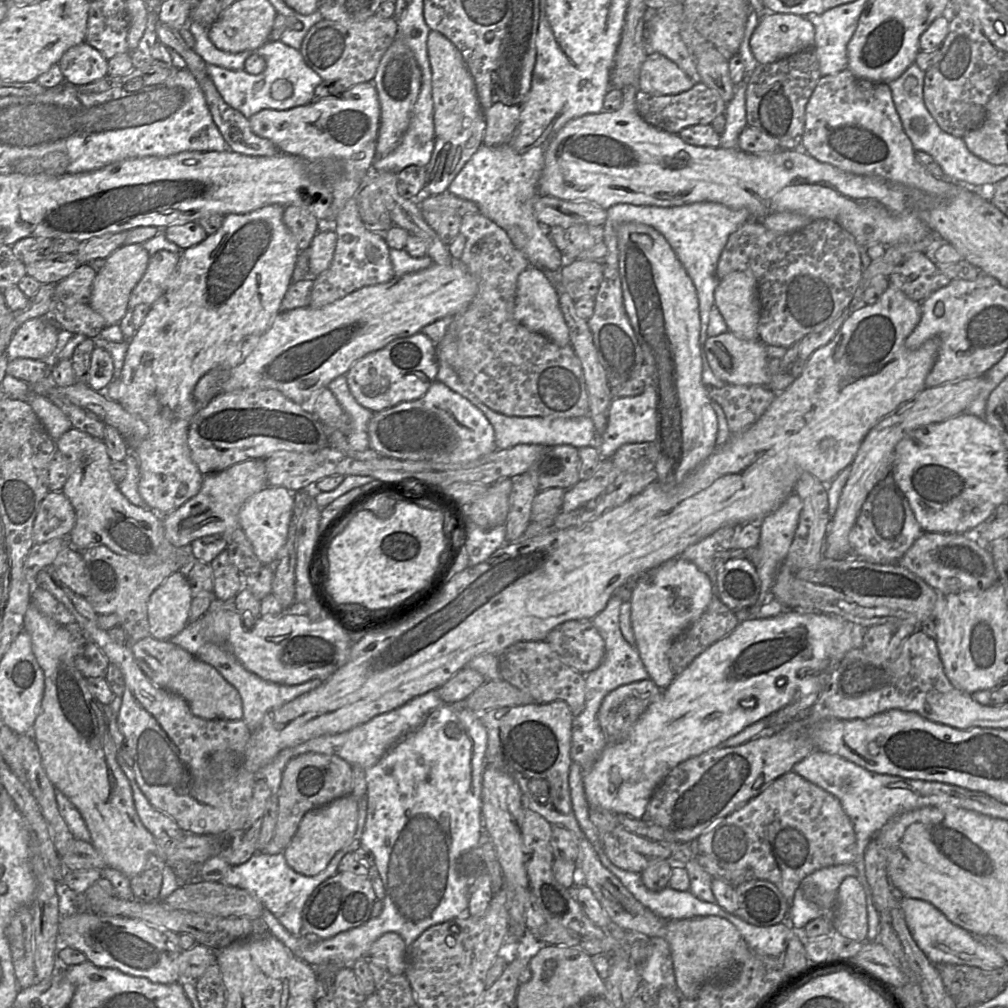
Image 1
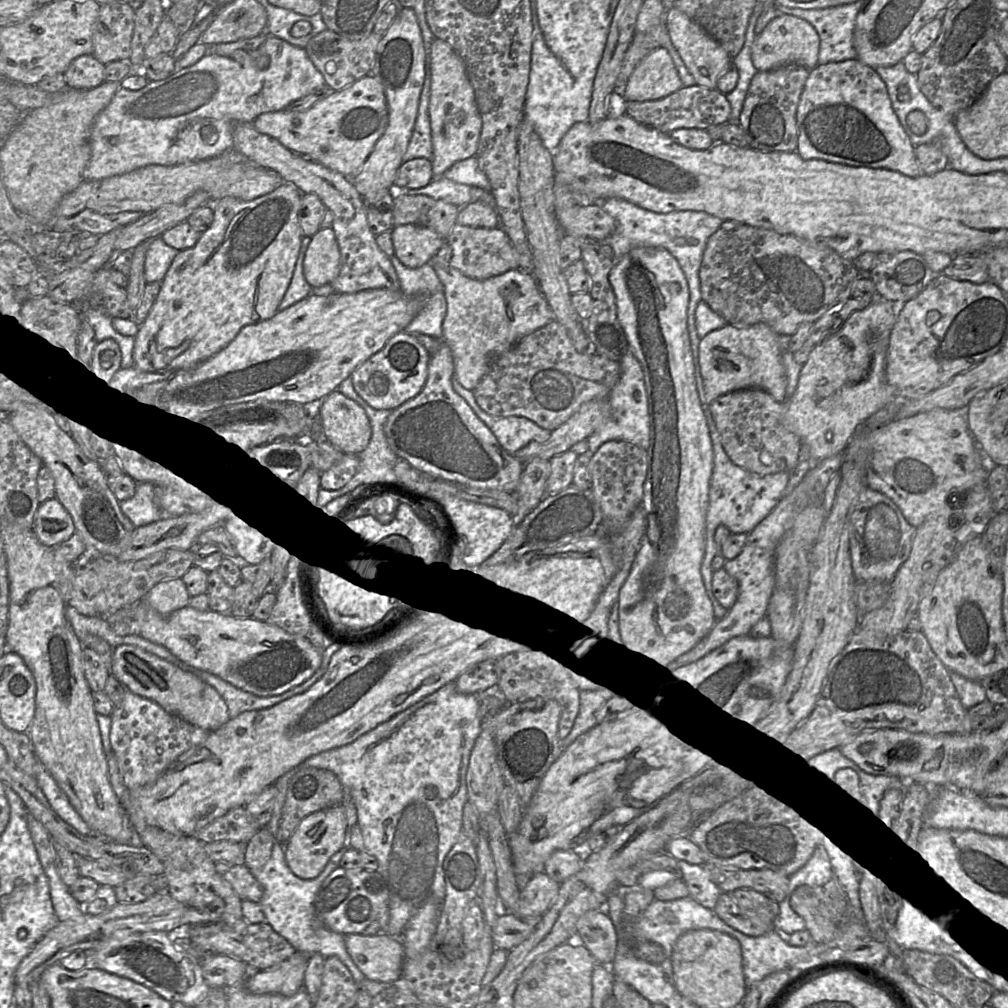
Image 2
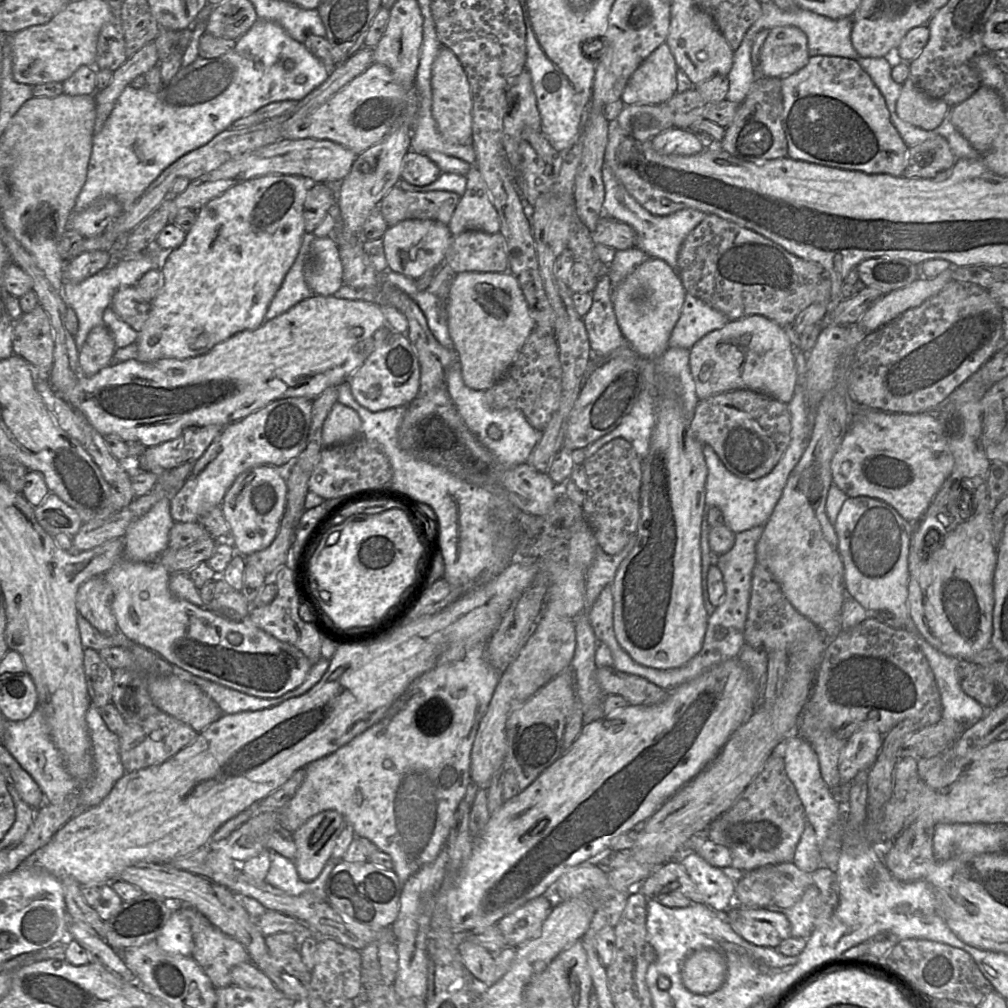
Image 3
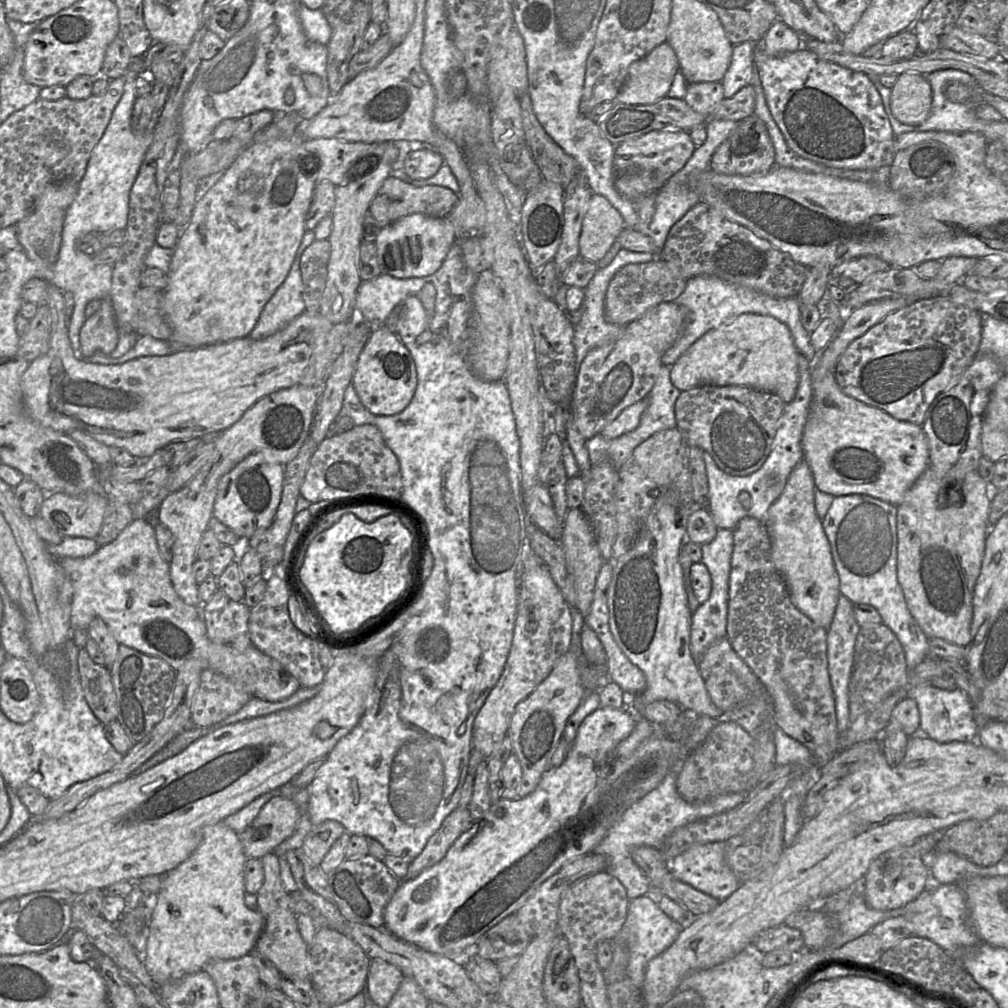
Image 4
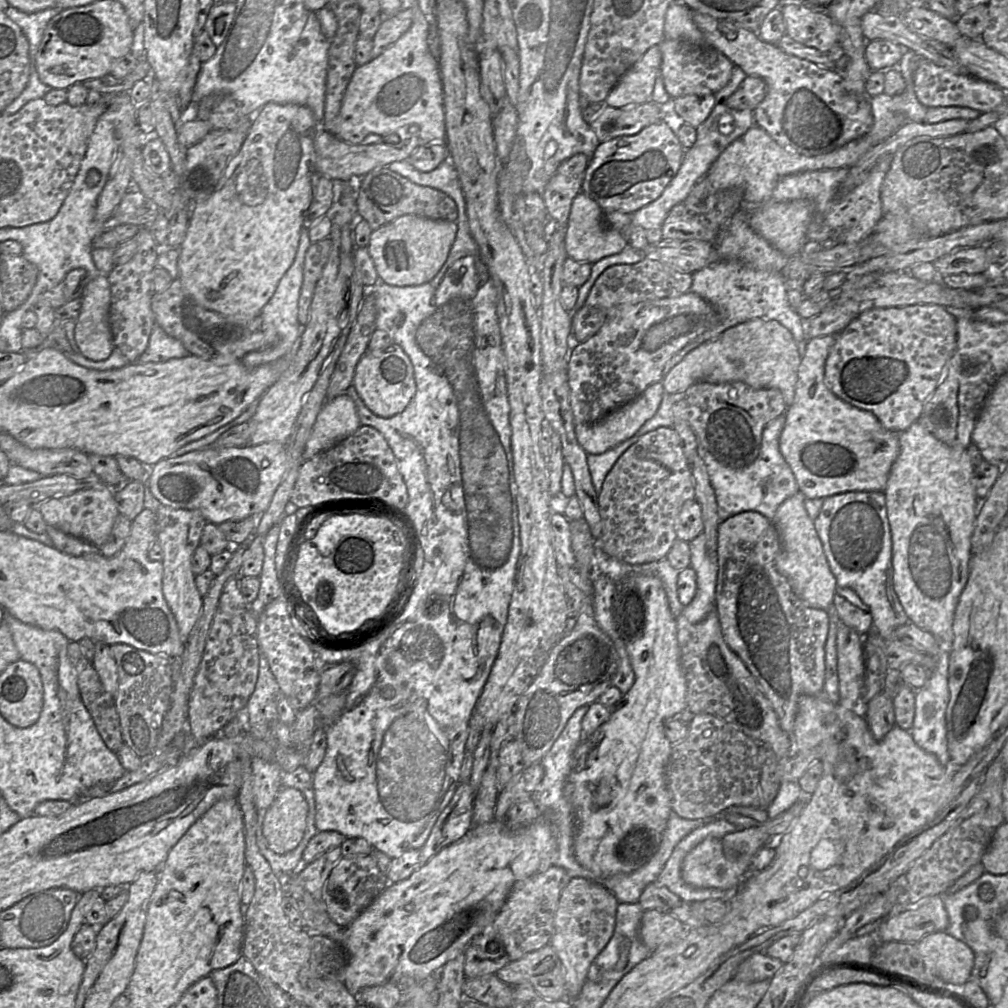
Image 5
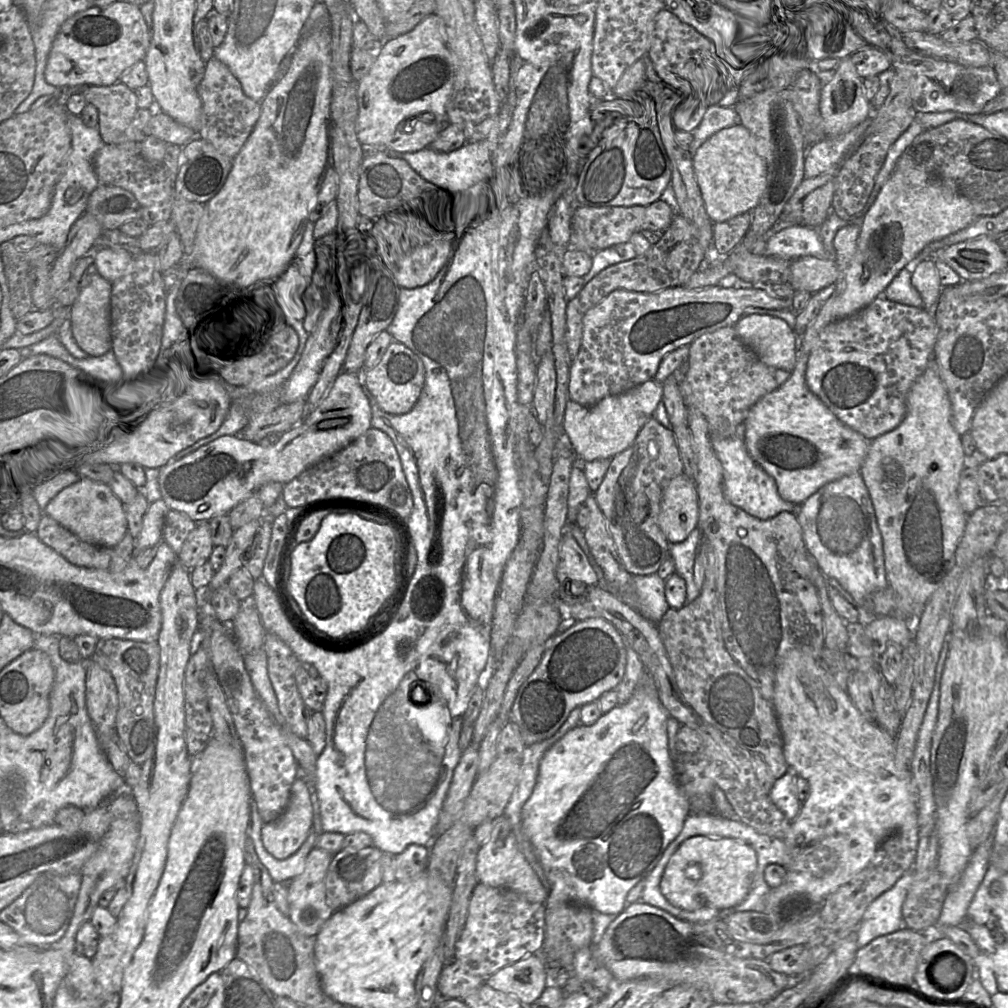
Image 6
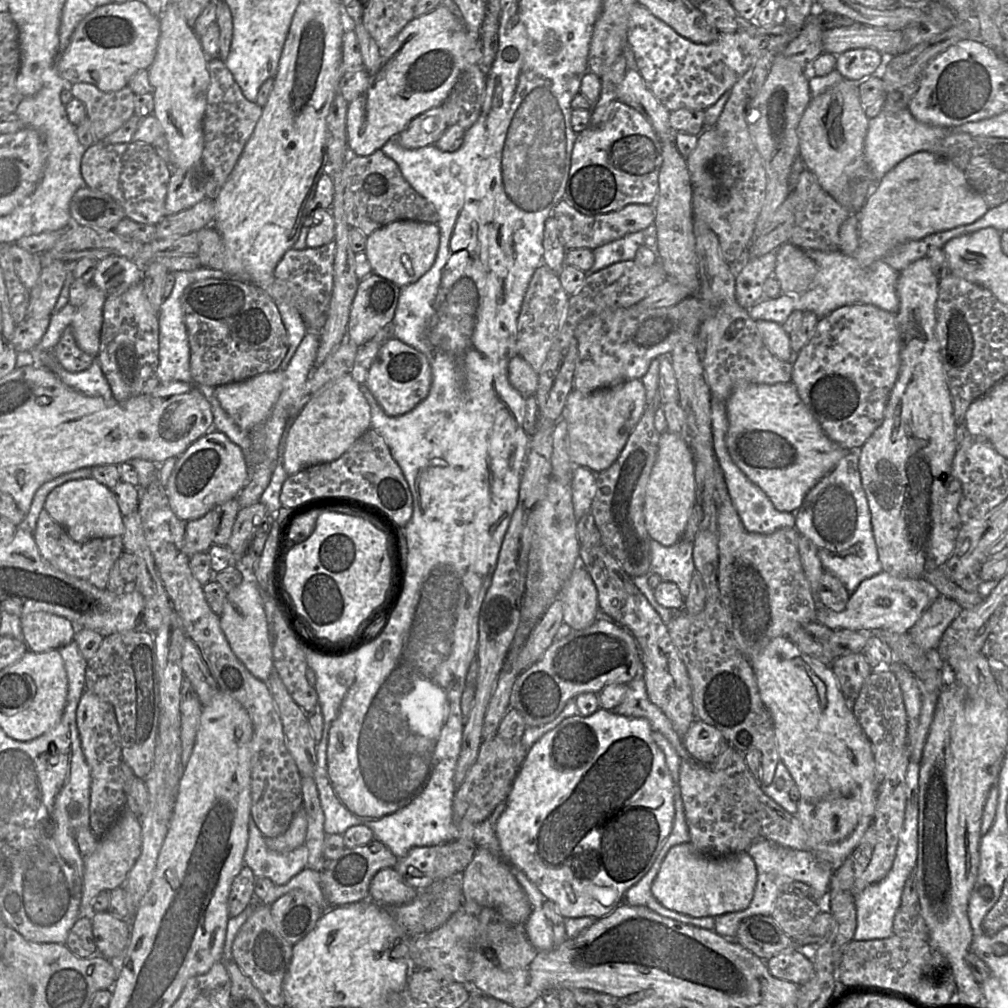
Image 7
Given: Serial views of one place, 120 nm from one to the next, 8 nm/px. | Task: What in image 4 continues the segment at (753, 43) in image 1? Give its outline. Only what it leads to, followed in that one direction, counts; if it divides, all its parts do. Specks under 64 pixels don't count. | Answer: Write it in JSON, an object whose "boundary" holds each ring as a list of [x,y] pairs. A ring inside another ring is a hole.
{"boundary":[[[777,19],[761,39],[763,51],[769,56],[778,56],[797,51],[803,47],[803,37]]]}

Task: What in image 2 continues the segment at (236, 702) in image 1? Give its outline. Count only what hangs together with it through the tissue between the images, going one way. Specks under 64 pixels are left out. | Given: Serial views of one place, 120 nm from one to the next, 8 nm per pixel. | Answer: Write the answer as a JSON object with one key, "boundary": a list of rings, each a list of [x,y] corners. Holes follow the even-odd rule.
{"boundary":[[[121,645],[114,648],[112,675],[133,693],[156,702],[167,712],[206,731],[215,731],[231,719],[226,702],[215,688],[193,673],[138,646]]]}

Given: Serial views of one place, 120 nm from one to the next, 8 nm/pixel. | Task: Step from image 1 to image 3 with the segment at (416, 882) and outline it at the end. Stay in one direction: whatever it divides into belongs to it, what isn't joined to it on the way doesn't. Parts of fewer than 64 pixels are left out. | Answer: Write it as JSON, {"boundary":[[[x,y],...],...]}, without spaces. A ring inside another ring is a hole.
{"boundary":[[[486,644],[473,645],[466,656],[457,661],[438,665],[415,680],[409,688],[392,704],[385,717],[374,724],[350,742],[335,752],[309,763],[305,767],[305,779],[294,797],[278,812],[278,821],[289,832],[300,828],[307,820],[326,810],[339,812],[346,821],[353,826],[356,837],[367,838],[380,851],[387,853],[393,860],[393,871],[403,884],[424,865],[433,862],[441,850],[446,846],[455,813],[464,798],[471,781],[471,750],[481,719],[484,717],[494,691],[499,683],[502,672],[496,670],[486,661]]]}

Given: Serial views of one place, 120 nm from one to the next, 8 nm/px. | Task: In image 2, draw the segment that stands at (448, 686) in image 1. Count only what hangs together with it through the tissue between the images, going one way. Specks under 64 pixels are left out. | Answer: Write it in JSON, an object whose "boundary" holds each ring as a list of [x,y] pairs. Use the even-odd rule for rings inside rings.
{"boundary":[[[503,655],[487,658],[468,668],[455,680],[457,690],[464,694],[479,694],[498,686],[503,672]]]}

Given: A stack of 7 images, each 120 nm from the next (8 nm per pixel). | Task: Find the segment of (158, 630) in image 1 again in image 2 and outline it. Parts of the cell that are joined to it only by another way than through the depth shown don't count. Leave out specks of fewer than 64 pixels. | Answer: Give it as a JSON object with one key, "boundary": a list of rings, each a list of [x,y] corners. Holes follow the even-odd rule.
{"boundary":[[[181,577],[161,581],[146,594],[144,600],[159,614],[167,616],[188,606],[190,598]]]}

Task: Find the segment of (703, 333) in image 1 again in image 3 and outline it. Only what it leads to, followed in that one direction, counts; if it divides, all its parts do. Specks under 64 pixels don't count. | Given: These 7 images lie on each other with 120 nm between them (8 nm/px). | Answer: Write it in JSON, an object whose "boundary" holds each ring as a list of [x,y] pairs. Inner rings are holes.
{"boundary":[[[607,165],[602,167],[602,178],[605,187],[603,201],[604,214],[631,226],[637,233],[636,248],[644,251],[649,257],[661,259],[676,270],[680,248],[700,222],[708,215],[692,208],[684,208],[665,216],[656,216],[643,208],[617,179],[614,172]]]}

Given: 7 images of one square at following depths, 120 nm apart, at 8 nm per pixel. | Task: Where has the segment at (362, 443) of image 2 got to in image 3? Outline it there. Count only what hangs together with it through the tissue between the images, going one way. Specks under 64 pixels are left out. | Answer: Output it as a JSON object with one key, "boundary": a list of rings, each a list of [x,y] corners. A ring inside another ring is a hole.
{"boundary":[[[336,402],[322,427],[323,447],[345,443],[360,435],[362,422],[358,413],[340,402]]]}

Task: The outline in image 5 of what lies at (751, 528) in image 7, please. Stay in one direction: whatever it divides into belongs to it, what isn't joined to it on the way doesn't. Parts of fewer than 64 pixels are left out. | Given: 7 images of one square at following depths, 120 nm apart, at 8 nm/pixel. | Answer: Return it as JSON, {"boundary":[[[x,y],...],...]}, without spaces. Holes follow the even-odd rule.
{"boundary":[[[785,413],[765,426],[758,457],[752,464],[743,468],[725,466],[707,449],[702,449],[701,457],[716,493],[719,523],[743,511],[757,511],[772,520],[779,505],[799,490],[793,471],[780,451],[779,440],[784,425]]]}

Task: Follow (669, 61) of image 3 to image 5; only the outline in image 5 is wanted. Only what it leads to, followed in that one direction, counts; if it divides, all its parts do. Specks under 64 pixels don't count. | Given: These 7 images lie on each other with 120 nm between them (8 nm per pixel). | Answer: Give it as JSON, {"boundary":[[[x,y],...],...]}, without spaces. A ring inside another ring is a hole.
{"boundary":[[[659,45],[651,47],[620,79],[606,99],[606,104],[612,107],[634,107],[651,101],[654,85],[660,76],[662,54]]]}

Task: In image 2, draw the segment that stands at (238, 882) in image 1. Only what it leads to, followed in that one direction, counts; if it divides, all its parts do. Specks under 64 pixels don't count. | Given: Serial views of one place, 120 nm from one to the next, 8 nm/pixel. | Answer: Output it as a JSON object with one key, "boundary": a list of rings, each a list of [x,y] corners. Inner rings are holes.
{"boundary":[[[275,841],[271,857],[267,863],[259,869],[250,871],[263,887],[263,896],[259,903],[266,922],[286,939],[296,951],[306,954],[319,953],[324,957],[337,957],[349,969],[356,984],[361,984],[365,976],[347,952],[344,935],[331,931],[317,919],[314,904],[322,882],[333,870],[339,867],[340,859],[349,847],[349,845],[345,845],[336,852],[316,878],[301,879],[287,865],[284,852],[285,844]]]}

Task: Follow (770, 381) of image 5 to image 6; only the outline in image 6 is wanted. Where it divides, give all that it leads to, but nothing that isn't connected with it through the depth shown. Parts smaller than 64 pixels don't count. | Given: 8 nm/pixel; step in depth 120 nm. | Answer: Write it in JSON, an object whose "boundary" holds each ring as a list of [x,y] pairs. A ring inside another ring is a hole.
{"boundary":[[[747,315],[734,328],[740,339],[763,363],[793,371],[800,338],[784,320],[767,315]]]}

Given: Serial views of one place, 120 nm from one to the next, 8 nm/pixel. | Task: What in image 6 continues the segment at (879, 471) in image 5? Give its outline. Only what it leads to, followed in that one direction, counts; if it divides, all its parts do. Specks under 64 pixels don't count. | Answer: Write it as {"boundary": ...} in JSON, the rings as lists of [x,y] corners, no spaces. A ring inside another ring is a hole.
{"boundary":[[[848,224],[834,238],[834,260],[838,269],[836,291],[824,304],[799,342],[796,365],[790,378],[777,390],[763,396],[744,420],[744,441],[751,458],[776,482],[780,496],[801,505],[825,484],[860,471],[871,440],[841,422],[809,389],[806,369],[819,333],[834,321],[834,305],[843,291],[845,272],[855,255],[860,226]]]}

